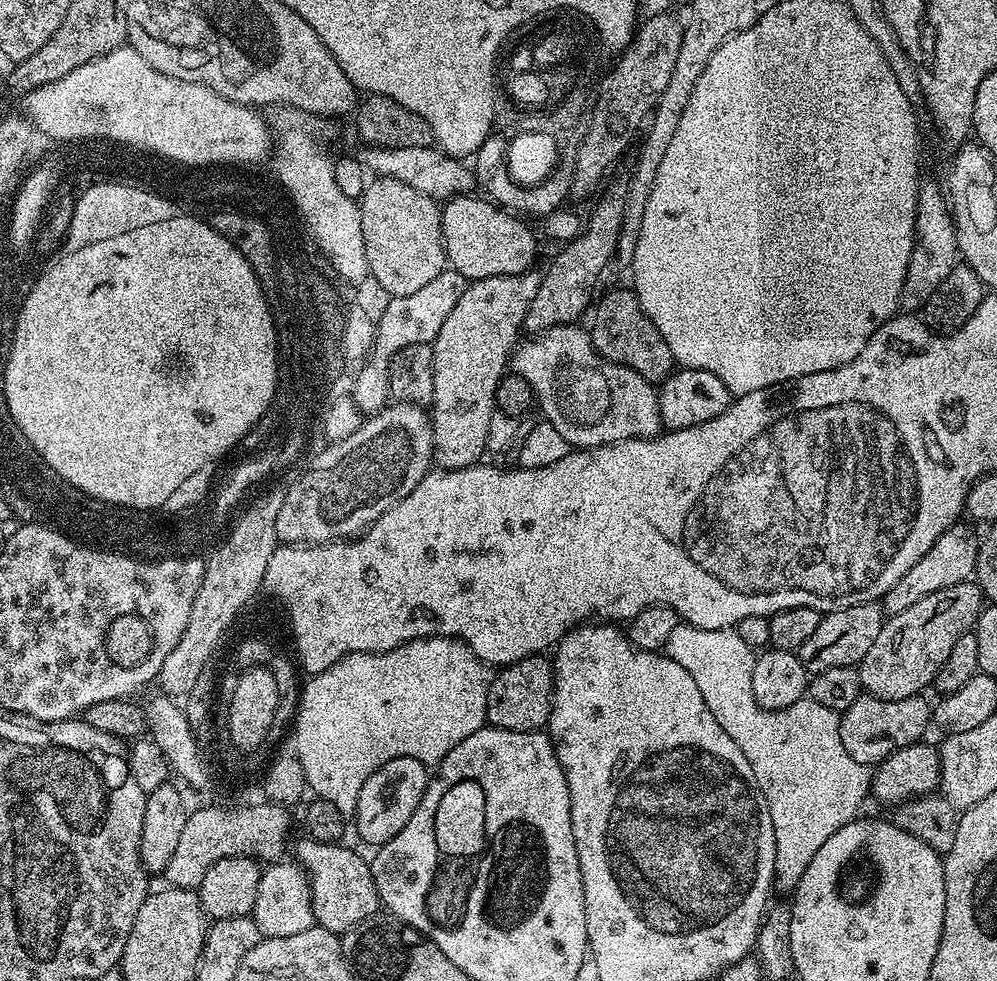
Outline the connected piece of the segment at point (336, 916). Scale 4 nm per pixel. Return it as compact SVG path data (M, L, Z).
M303 838L296 844L296 856L301 868L310 873L312 886L312 913L319 927L343 934L358 922L370 919L381 911L380 895L374 886L372 866L352 848L343 843L323 844Z

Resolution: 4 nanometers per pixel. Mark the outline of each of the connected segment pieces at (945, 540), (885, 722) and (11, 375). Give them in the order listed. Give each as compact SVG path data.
M964 522L950 525L948 531L938 538L938 542L934 542L934 546L930 546L930 550L926 550L926 554L922 554L922 558L918 558L918 562L914 562L910 570L906 570L906 574L902 574L902 578L898 578L894 586L890 586L890 590L882 597L883 611L888 616L902 614L902 610L910 610L914 602L922 602L922 598L926 598L926 594L934 594L934 590L946 590L946 586L972 580L980 541L978 532L976 536L975 530L967 528Z
M862 694L840 718L840 737L846 754L850 754L854 762L876 766L894 750L921 743L932 720L932 708L924 699L923 695L918 695L901 700L879 700Z
M172 220L171 226L149 228L130 240L105 244L93 241L72 249L76 256L64 260L60 268L48 272L48 276L40 280L36 292L32 292L32 300L28 300L28 308L24 308L24 316L20 316L20 336L13 334L12 349L2 377L6 402L10 412L16 412L16 420L20 420L24 432L36 440L36 448L40 448L44 457L52 460L52 465L60 468L68 480L76 480L80 488L96 492L96 496L108 496L108 500L124 500L124 504L156 504L156 500L164 500L192 468L200 468L200 464L212 460L212 456L231 453L271 406L276 396L278 371L272 311L248 259L224 240L222 234L211 231L207 223Z

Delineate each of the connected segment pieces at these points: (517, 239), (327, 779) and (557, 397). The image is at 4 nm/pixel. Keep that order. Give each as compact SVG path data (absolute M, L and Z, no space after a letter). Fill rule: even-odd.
M465 194L443 205L440 225L447 263L469 282L495 276L525 275L536 260L536 240L531 230L519 215L488 198L481 199L476 194Z
M422 636L419 640L411 640L394 650L385 652L355 652L349 656L343 656L334 666L330 666L325 672L320 672L317 676L303 681L302 691L298 696L298 707L294 713L294 732L296 728L296 749L294 755L300 761L304 771L305 785L310 789L311 795L317 800L331 802L345 818L352 818L356 815L358 806L358 794L362 794L362 786L366 786L366 778L374 774L386 762L394 758L414 758L422 762L425 766L439 765L441 760L458 746L470 734L474 734L479 728L485 727L488 715L486 714L486 694L492 681L493 673L489 665L483 664L474 653L469 650L467 644L462 640L450 636Z
M559 324L535 338L528 338L522 344L511 353L511 367L518 370L526 382L530 382L535 403L544 411L543 419L551 422L554 430L569 446L577 449L597 448L603 444L660 435L662 425L657 389L646 378L642 378L642 374L615 364L613 360L604 359L592 345L592 337L585 329L583 332L576 324Z

